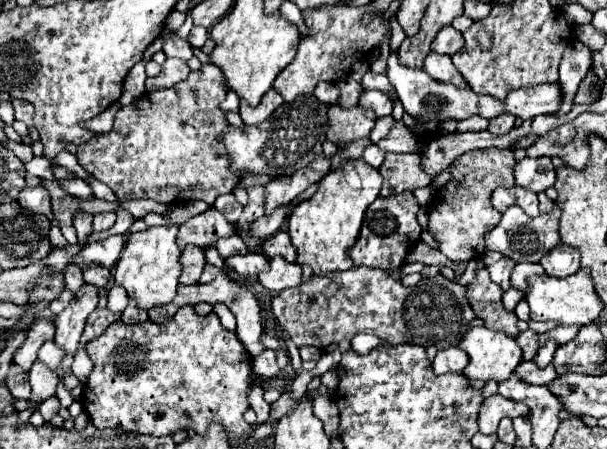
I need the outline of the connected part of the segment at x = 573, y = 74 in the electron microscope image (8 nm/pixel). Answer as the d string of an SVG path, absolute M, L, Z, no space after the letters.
M573 41L571 47L563 53L563 59L559 65L559 83L565 93L559 115L567 115L571 111L575 91L583 81L583 77L587 75L589 67L591 67L591 49L579 41Z

